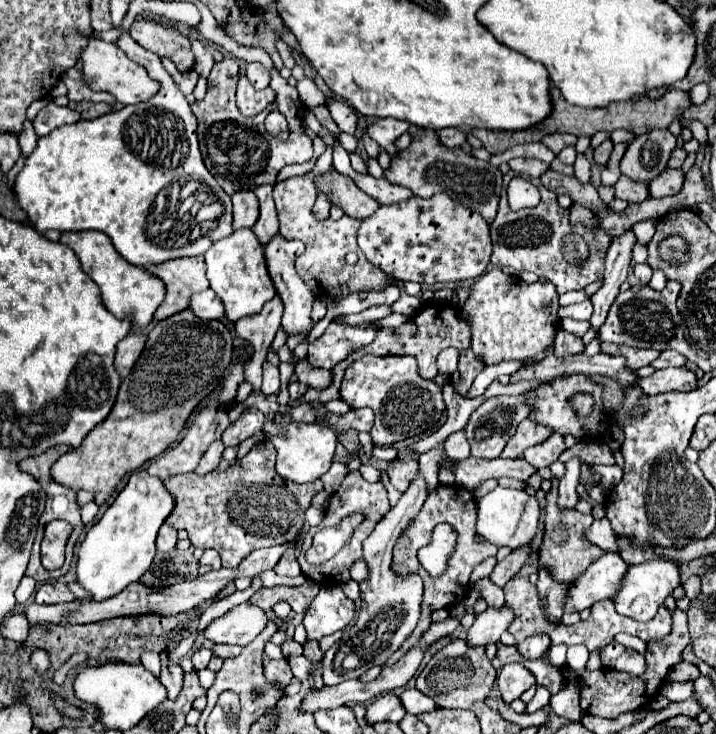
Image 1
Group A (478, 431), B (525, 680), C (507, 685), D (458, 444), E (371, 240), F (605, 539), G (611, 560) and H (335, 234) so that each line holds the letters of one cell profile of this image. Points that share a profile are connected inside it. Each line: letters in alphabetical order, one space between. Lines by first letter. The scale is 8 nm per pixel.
A
B C
D
E
F
G
H

